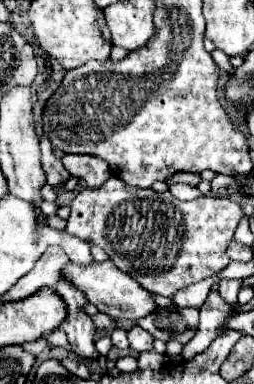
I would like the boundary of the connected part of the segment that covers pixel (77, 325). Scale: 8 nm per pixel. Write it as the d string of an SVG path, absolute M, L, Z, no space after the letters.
M67 280L57 282L57 294L63 296L67 304L67 320L63 322L63 330L69 338L69 352L81 356L81 358L99 358L99 352L95 350L95 324L89 314L83 312L83 306L87 304L87 298L79 288L73 284L67 284Z

